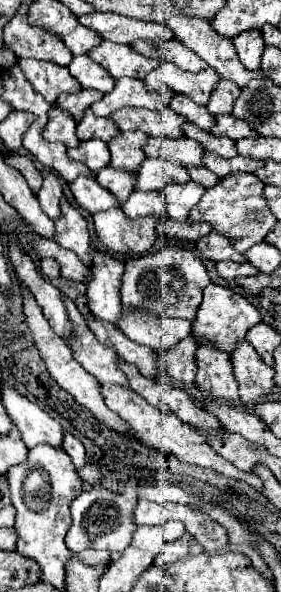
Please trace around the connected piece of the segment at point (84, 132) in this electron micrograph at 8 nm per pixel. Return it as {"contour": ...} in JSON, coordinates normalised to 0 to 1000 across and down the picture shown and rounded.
{"contour":[[[310,186],[295,203],[274,209],[274,233],[281,236],[352,233],[367,240],[388,240],[416,226],[423,226],[423,220],[416,220],[416,213],[388,199],[352,199],[324,186]]]}

